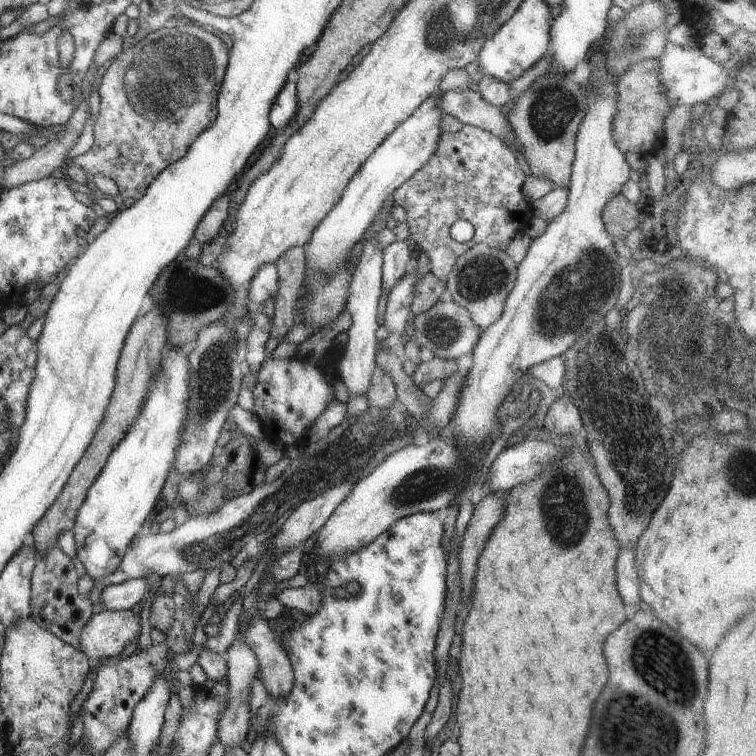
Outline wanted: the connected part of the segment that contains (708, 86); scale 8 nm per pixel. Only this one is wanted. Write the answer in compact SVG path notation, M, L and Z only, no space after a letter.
M667 41L664 46L664 54L660 54L660 58L656 58L656 60L660 62L658 78L662 82L664 98L670 102L672 108L676 106L692 107L700 102L714 103L715 99L733 82L734 64L718 64L712 58L708 58L698 46L686 48Z

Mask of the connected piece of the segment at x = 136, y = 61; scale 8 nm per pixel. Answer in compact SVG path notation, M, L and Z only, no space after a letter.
M183 22L176 27L162 27L138 43L120 52L108 64L98 94L100 111L93 124L94 142L86 153L73 158L73 164L90 174L104 174L119 188L119 199L142 198L156 176L169 164L186 156L198 135L212 126L216 118L216 96L219 95L230 51L220 37L206 32L201 25Z

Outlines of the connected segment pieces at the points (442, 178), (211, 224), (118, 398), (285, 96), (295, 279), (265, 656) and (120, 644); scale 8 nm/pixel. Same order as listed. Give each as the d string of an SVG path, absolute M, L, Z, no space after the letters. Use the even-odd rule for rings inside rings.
M463 125L454 133L444 132L440 135L436 152L412 178L394 190L391 198L395 204L406 210L410 236L407 240L414 241L420 252L428 252L430 272L446 284L458 257L476 244L486 244L490 248L506 251L514 236L518 232L525 232L530 218L534 215L531 205L522 196L521 187L527 178L514 152L500 138L483 128ZM456 220L468 220L474 226L474 236L470 241L458 243L452 238L450 226Z
M224 192L224 194L220 194L220 198L214 200L194 230L193 236L201 246L210 244L220 234L220 228L228 219L229 213L229 196L227 192Z
M156 310L146 312L142 318L134 320L118 359L114 390L112 390L108 408L104 412L104 418L102 418L102 422L94 434L92 442L84 450L84 456L74 466L64 490L60 492L60 496L56 498L52 506L48 508L48 512L40 518L33 528L32 536L34 536L34 550L36 550L37 557L42 552L54 548L57 545L58 537L63 532L73 528L78 510L82 506L89 488L104 468L112 450L120 444L120 440L126 436L130 426L136 422L136 418L138 418L138 414L146 402L150 380L160 370L160 362L162 362L160 352L167 342L166 332L166 320Z
M297 69L288 72L286 84L282 86L282 90L278 92L272 108L270 108L270 124L274 128L285 128L286 124L298 114L298 80Z
M292 247L280 255L274 263L279 274L275 312L271 320L271 336L283 342L283 338L295 324L295 304L306 272L305 249Z
M259 618L253 620L248 630L242 634L244 642L252 648L259 662L258 676L268 688L270 696L286 696L294 686L294 674L288 654L280 646L278 636L274 634L274 620Z
M132 609L94 612L80 632L80 650L93 663L118 657L140 636L140 617Z

